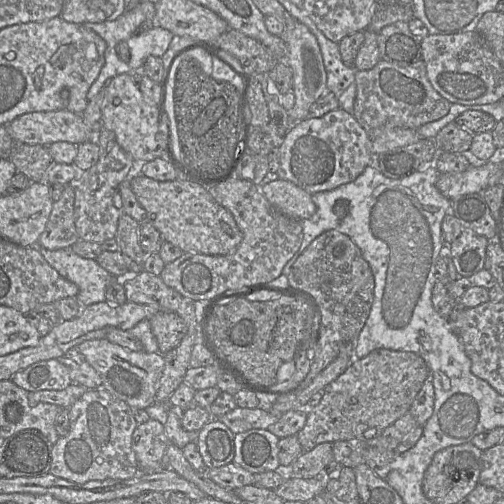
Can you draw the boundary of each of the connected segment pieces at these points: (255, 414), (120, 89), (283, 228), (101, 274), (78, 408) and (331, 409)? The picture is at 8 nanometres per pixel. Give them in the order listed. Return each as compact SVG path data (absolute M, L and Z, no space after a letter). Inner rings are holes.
M236 407L219 420L236 435L251 429L268 429L277 422L279 416L281 415L270 413L266 407L254 409Z
M124 73L106 82L101 122L107 130L114 133L119 146L137 165L142 165L156 158L165 159L164 135L159 131L157 109L145 102L135 82L135 75Z
M230 177L205 188L218 204L231 213L242 233L242 240L238 247L228 254L203 255L184 252L164 266L160 274L163 282L198 305L227 290L276 279L303 240L301 220L290 218L274 208L262 194L260 185Z
M38 244L32 247L37 247L51 267L78 287L76 298L83 307L106 301L105 290L110 273L103 269L95 259L82 258L71 248L47 250Z
M104 388L87 390L70 408L70 431L53 445L49 473L77 484L94 480L128 480L139 473L136 455L132 448L132 435L137 427L132 408L111 395Z
M375 349L360 359L353 359L346 370L322 390L318 405L307 409L304 427L297 433L303 452L312 450L321 443L361 440L371 442L381 435L386 427L409 412L409 409L429 375L429 367L417 354L409 351Z

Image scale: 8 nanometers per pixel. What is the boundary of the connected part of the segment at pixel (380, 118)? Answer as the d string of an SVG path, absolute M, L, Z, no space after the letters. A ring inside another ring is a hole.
M380 60L369 70L357 70L355 84L353 115L369 136L375 129L418 129L444 117L451 105L431 85L423 60L405 67Z

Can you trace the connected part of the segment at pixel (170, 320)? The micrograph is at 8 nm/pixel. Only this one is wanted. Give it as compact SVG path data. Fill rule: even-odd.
M159 311L149 319L158 352L165 355L177 347L187 333L184 320L172 312Z

